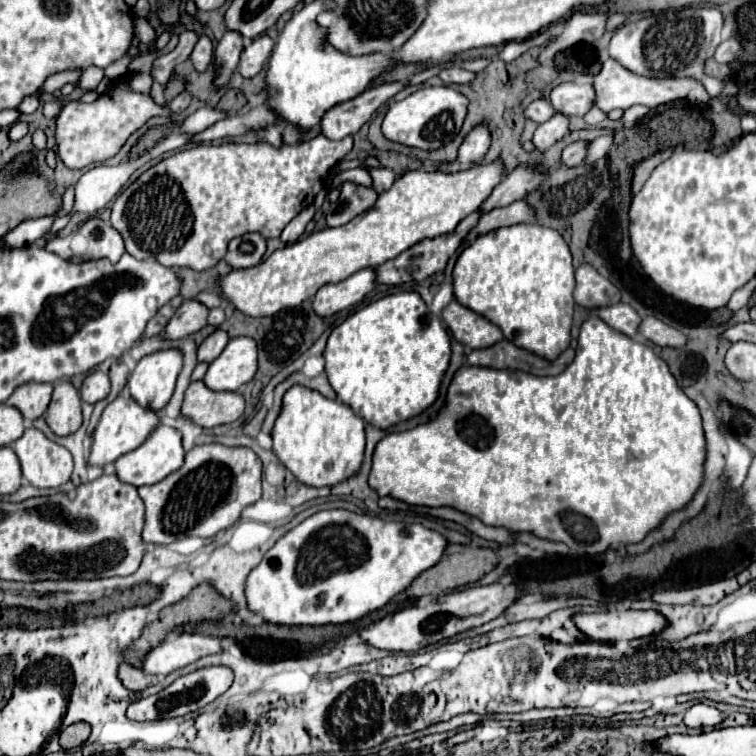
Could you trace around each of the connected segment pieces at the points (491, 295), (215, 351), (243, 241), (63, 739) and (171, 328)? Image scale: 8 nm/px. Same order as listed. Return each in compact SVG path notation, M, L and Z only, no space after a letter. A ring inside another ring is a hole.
M521 223L521 225L501 227L497 231L477 237L461 251L455 263L453 287L455 287L455 299L463 307L489 319L503 331L505 339L509 339L521 349L527 349L529 353L555 361L559 353L565 351L565 347L569 347L571 343L571 323L575 309L573 301L575 277L573 277L571 253L563 237L549 227Z
M215 331L215 333L211 333L201 345L199 345L199 349L197 349L197 361L199 363L213 363L219 355L221 355L221 351L225 349L225 345L229 343L229 337L225 335L225 331Z
M245 233L229 243L225 261L233 269L247 269L261 263L265 255L265 239L261 233Z
M73 723L69 727L65 727L59 735L59 745L69 751L69 749L75 749L79 745L83 745L89 737L89 725L87 723Z
M195 299L185 301L175 311L175 315L167 323L161 337L163 339L183 339L183 337L189 337L189 335L197 333L201 327L207 325L207 313L209 313L209 309L205 309Z

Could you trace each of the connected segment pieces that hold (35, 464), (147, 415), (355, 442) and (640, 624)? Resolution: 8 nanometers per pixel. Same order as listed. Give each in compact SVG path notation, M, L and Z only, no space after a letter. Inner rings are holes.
M29 427L11 447L21 461L23 477L33 487L61 487L69 481L73 469L71 453L49 441L39 429Z
M119 395L115 401L111 401L105 407L101 421L93 433L93 447L89 453L89 465L103 469L105 465L115 463L121 455L137 449L149 437L149 433L157 427L157 423L159 423L159 417L153 411L143 409L127 395Z
M293 385L283 397L283 411L275 421L273 453L307 487L331 487L357 475L365 457L365 421L345 403Z
M601 611L601 613L577 613L575 625L593 641L619 641L641 639L661 633L669 621L659 611Z

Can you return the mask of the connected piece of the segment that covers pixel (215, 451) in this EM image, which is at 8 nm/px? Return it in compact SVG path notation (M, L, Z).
M219 443L197 445L185 455L185 465L175 473L167 475L163 481L141 487L141 499L145 501L145 543L161 543L167 545L181 535L197 535L197 537L213 537L215 533L229 529L237 519L243 507L255 503L261 497L261 459L247 447L225 447Z

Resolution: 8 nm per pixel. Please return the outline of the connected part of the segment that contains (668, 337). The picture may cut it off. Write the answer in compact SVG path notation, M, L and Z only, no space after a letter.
M645 317L639 325L639 333L659 347L683 347L687 341L681 331L665 325L657 317Z

